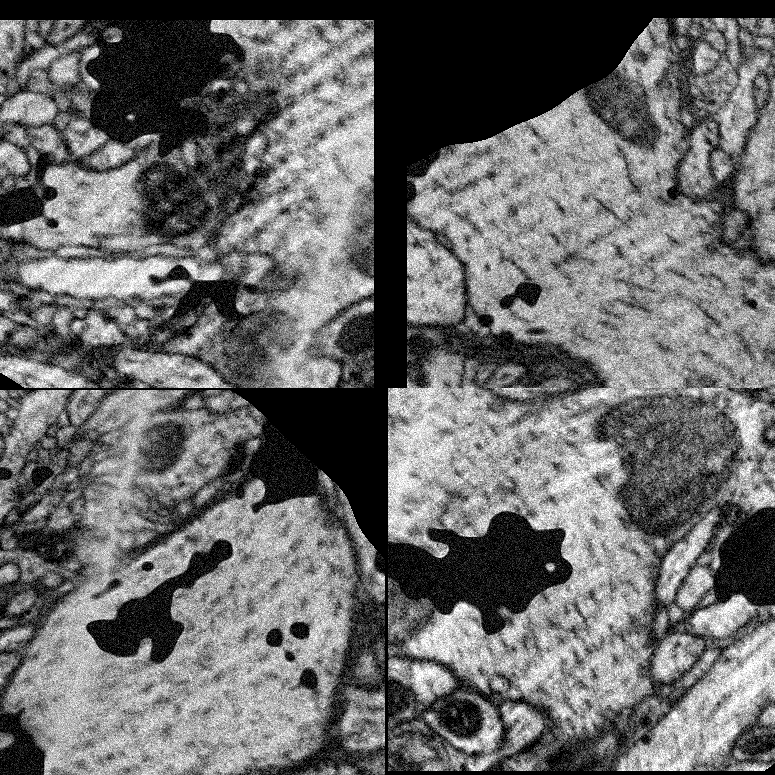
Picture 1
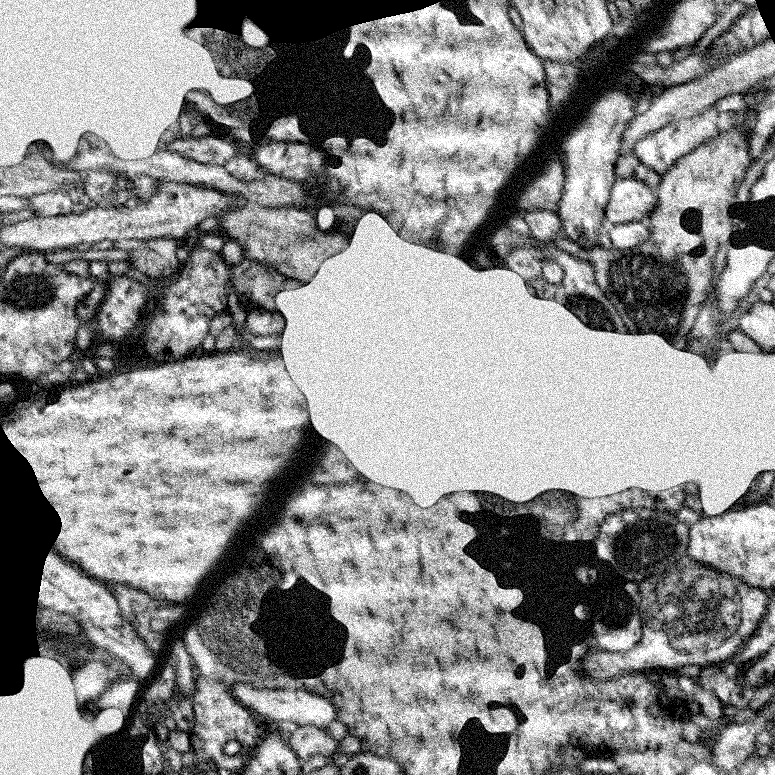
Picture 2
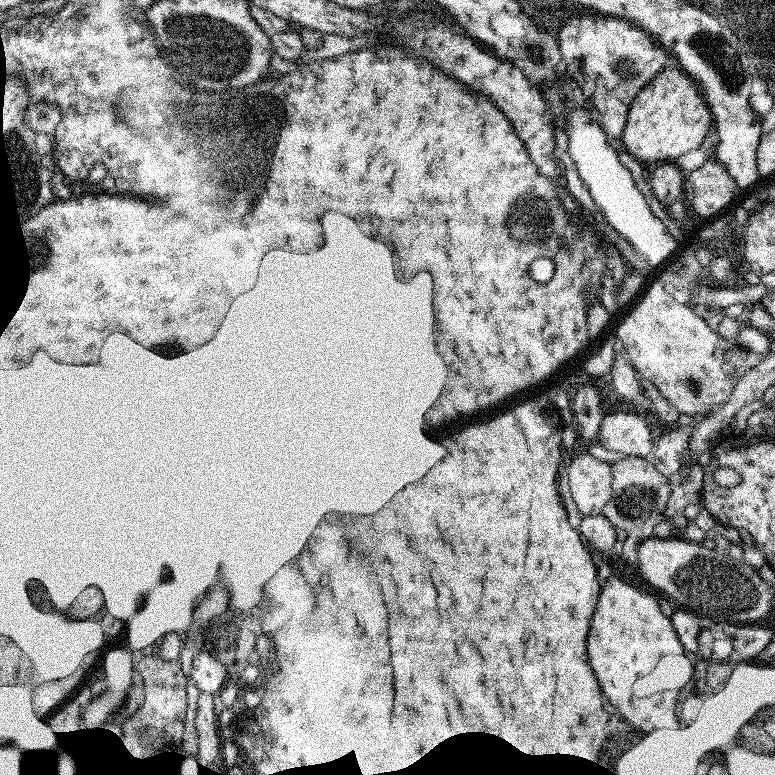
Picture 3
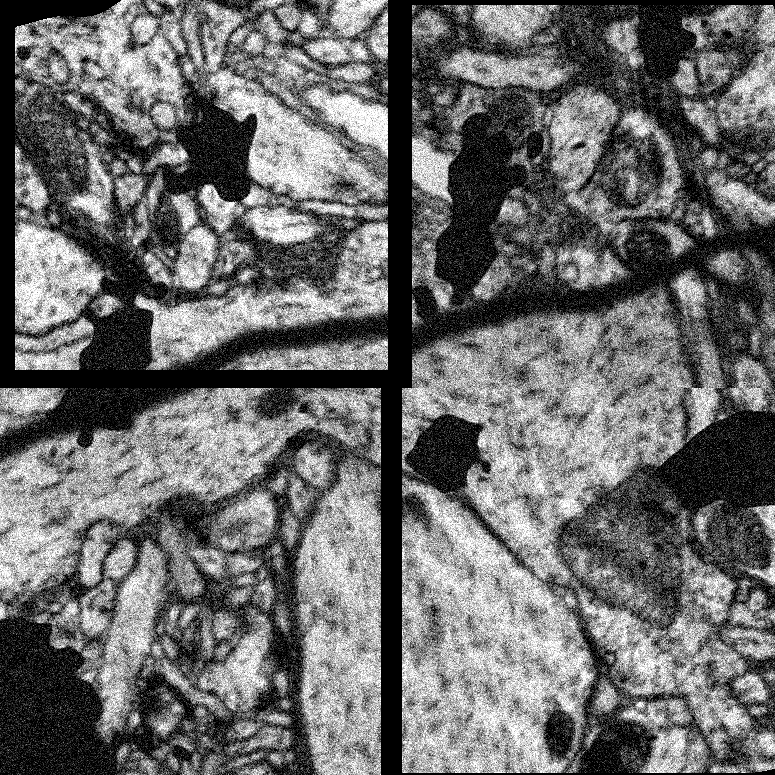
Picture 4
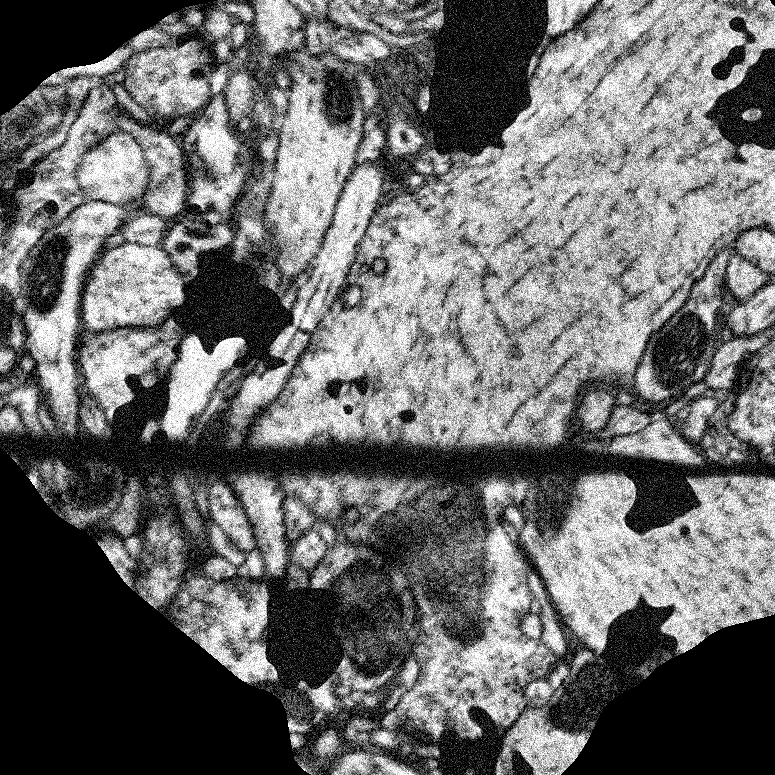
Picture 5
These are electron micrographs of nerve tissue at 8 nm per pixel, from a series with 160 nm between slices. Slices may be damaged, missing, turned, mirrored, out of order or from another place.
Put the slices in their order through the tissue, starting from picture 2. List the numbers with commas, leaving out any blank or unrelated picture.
2, 1, 4, 3, 5

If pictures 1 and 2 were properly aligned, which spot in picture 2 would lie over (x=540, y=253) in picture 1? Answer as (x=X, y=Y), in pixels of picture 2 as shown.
(x=471, y=100)

